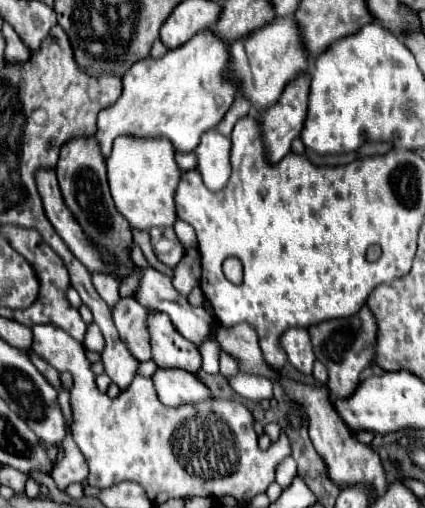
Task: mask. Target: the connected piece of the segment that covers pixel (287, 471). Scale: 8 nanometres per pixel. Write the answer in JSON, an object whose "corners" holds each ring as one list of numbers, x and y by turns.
{"corners":[[285,457,285,459,281,461,277,473,275,473,275,483,279,483,281,489,287,489,287,487,291,485,293,477,295,477,295,469,297,469,297,465,295,465,293,457]]}

